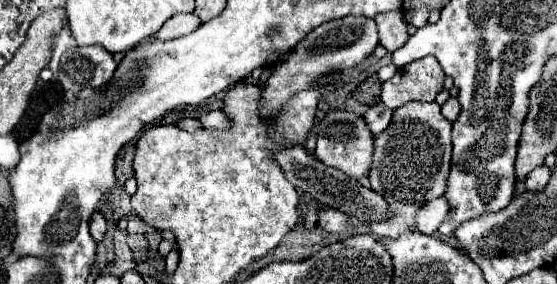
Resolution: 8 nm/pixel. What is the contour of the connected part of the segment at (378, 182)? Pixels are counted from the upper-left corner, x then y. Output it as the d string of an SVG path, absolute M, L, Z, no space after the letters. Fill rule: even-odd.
M409 102L393 112L393 120L381 134L375 136L373 164L369 182L379 192L395 218L389 224L371 224L375 236L397 238L405 230L415 228L415 212L431 198L443 196L445 180L451 162L451 122L441 114L437 102Z

